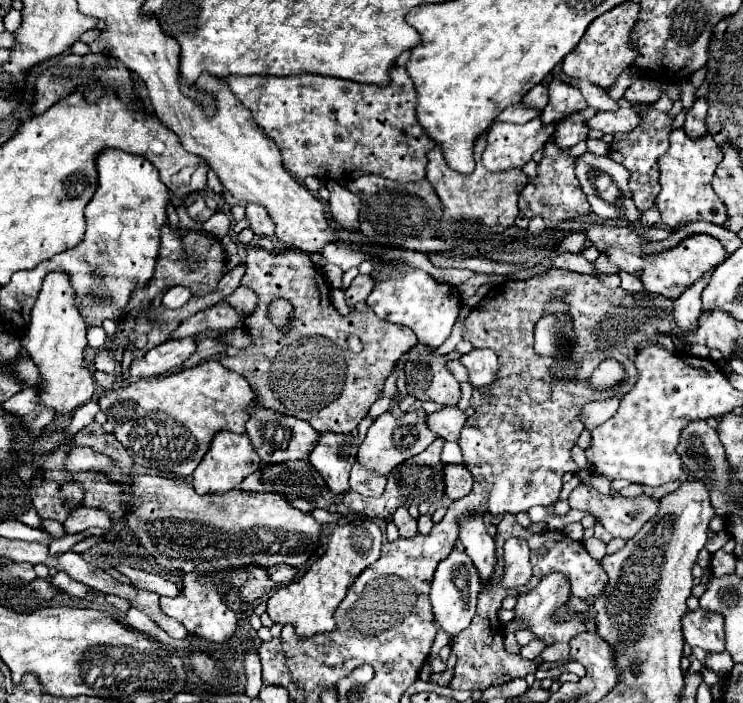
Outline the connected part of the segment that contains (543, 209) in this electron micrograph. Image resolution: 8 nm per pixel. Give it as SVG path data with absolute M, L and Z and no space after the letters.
M559 148L557 152L543 152L543 154L545 156L537 166L537 178L531 180L519 196L519 210L527 218L541 214L547 222L547 228L557 228L559 222L577 218L579 214L587 214L591 208L589 208L585 194L581 192L579 180L573 170L575 158L571 158L565 150L559 150Z

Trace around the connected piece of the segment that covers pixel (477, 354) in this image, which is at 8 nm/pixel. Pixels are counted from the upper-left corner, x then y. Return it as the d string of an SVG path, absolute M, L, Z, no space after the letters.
M491 348L471 350L471 352L463 354L459 360L469 370L469 380L471 380L473 388L491 384L495 380L495 376L497 376L499 362L497 362L497 356L495 356L495 352Z

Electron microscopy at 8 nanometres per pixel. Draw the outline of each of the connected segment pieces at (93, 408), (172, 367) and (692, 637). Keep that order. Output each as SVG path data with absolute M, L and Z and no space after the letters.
M87 402L87 404L79 406L79 408L75 410L75 414L73 414L71 424L65 428L65 434L71 436L71 434L77 434L81 428L89 426L89 424L95 420L95 414L97 414L99 410L101 410L101 408L99 408L97 402Z
M167 340L155 348L151 348L143 358L133 360L129 366L129 380L151 378L159 374L175 372L191 354L195 352L195 340Z
M695 610L683 616L683 638L691 648L703 648L705 652L725 650L725 630L723 616L717 612Z

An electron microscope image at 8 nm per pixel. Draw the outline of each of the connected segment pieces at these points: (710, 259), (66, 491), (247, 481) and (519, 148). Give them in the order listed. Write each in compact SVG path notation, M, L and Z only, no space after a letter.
M587 224L585 226L585 236L607 256L611 258L613 264L617 264L621 270L639 276L643 280L645 290L653 294L663 294L667 298L677 298L683 294L695 280L703 276L709 268L721 264L727 258L727 252L723 250L721 242L715 240L713 236L707 234L691 234L683 238L675 248L655 252L655 254L645 254L643 248L649 244L643 240L645 234L633 230L633 228L621 228L621 226L603 226L603 224Z
M63 484L61 494L63 494L63 498L65 498L65 502L67 502L69 508L81 506L81 500L83 500L83 490L81 490L81 486L75 486L75 484Z
M255 472L245 478L238 486L239 489L252 492L273 492L273 488L269 488L267 484L263 484L259 480L259 472Z
M535 118L527 124L493 124L487 132L483 166L491 172L505 168L523 168L531 156L553 136L555 124L543 124Z

